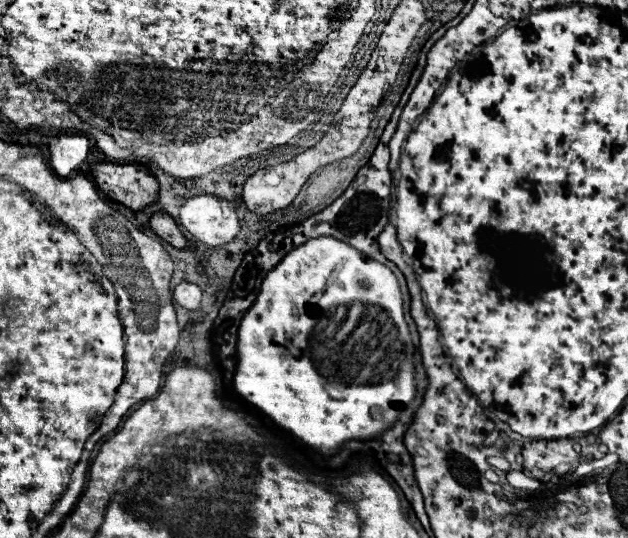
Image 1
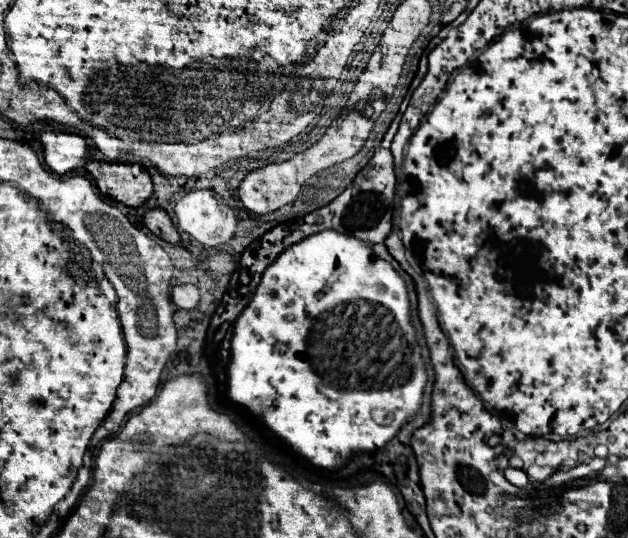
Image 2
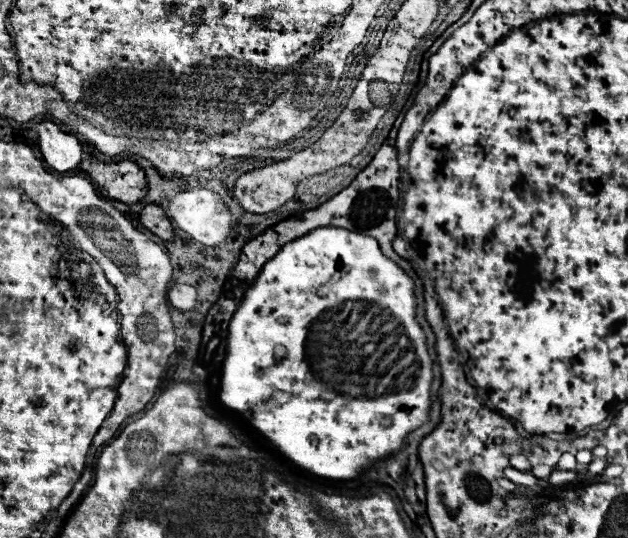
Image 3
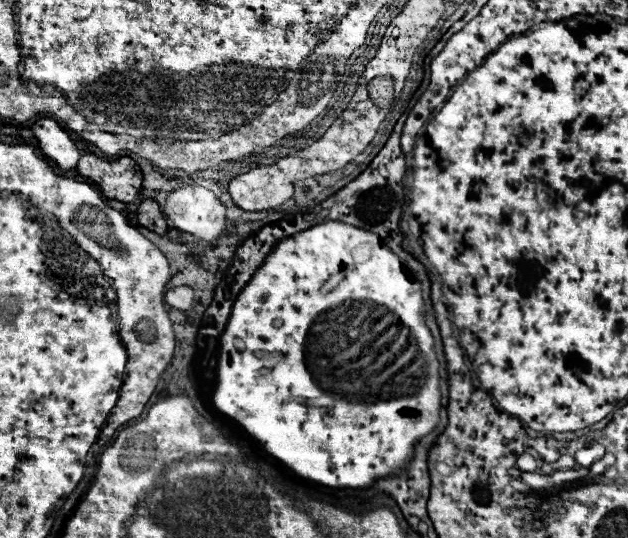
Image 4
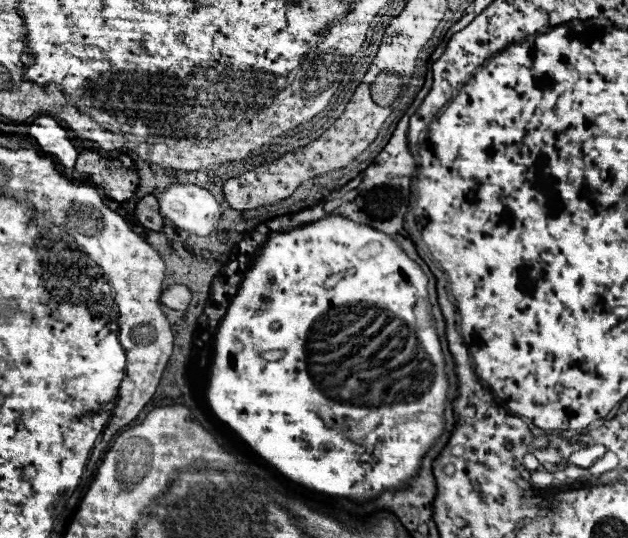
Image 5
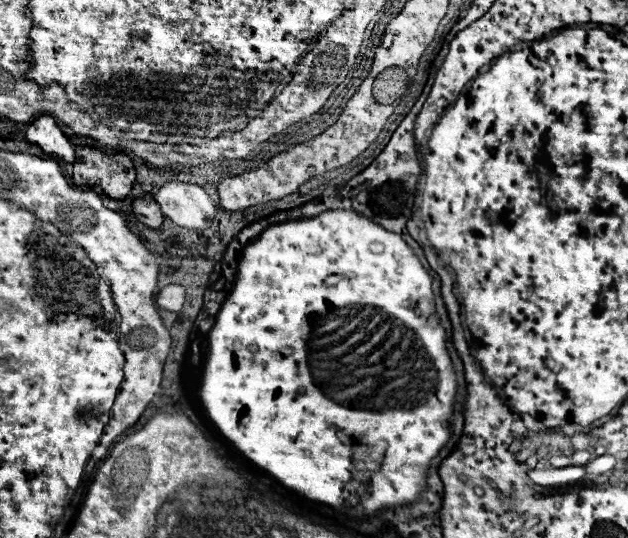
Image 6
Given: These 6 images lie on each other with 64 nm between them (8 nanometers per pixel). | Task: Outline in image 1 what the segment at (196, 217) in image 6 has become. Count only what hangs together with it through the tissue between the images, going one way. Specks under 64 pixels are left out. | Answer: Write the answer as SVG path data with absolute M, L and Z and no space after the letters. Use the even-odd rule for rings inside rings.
M210 194L186 200L180 208L180 224L208 246L228 244L240 232L240 220L230 202Z

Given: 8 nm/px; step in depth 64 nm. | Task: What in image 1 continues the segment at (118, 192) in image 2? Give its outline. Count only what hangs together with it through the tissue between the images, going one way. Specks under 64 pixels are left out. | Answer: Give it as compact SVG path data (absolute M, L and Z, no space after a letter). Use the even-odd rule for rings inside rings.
M94 164L90 172L98 188L112 200L132 210L142 210L158 200L158 180L148 172L140 170L146 166L118 166L118 164Z

